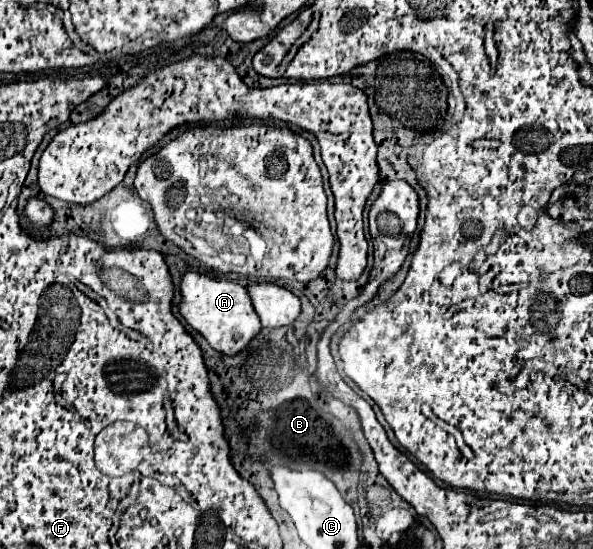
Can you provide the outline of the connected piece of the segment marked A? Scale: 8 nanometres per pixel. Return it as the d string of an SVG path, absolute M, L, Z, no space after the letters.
M185 271L181 275L179 289L179 313L197 333L207 339L213 349L225 355L235 355L239 353L239 349L245 349L251 343L251 337L255 337L255 333L259 333L259 317L255 315L251 299L247 299L247 291L243 285L231 279L211 279L197 271Z

